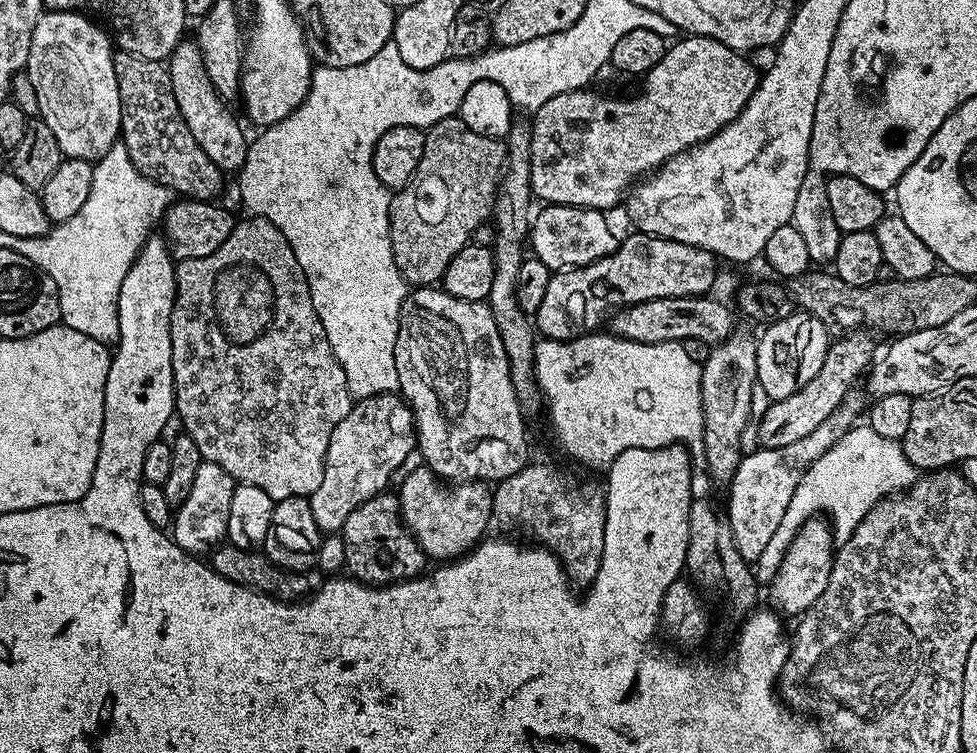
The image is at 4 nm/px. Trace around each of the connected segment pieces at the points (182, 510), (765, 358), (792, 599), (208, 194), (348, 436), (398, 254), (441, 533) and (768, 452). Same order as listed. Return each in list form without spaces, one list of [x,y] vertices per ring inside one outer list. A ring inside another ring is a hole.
[[[209,460],[203,461],[198,466],[198,474],[194,478],[190,494],[186,497],[186,502],[182,502],[182,506],[175,509],[170,529],[172,539],[183,552],[211,553],[212,549],[227,537],[230,502],[234,499],[236,486],[236,481],[232,479],[230,474],[226,474],[226,470],[222,470],[222,466]]]
[[[803,310],[793,311],[792,315],[781,320],[773,320],[766,327],[764,334],[757,339],[756,379],[771,401],[781,400],[797,393],[818,374],[822,362],[826,362],[830,329],[827,324]]]
[[[822,518],[807,520],[798,534],[787,541],[788,550],[778,568],[778,574],[770,585],[771,607],[785,617],[799,618],[822,598],[822,590],[830,582],[834,559],[834,533],[829,523]]]
[[[117,51],[114,74],[118,74],[120,134],[137,170],[181,197],[215,201],[226,180],[225,173],[194,142],[194,134],[190,134],[190,126],[186,126],[178,110],[167,67],[159,60],[142,60],[129,52]]]
[[[380,392],[365,400],[356,400],[350,414],[334,426],[334,434],[330,434],[330,446],[326,450],[326,462],[322,470],[322,482],[318,490],[308,497],[310,510],[314,510],[314,522],[318,522],[321,533],[339,533],[343,529],[346,518],[362,506],[370,498],[380,495],[392,484],[392,475],[406,458],[413,455],[416,448],[416,420],[412,417],[412,408],[404,401],[404,397],[394,392]]]
[[[459,115],[448,116],[442,122],[438,122],[430,129],[424,132],[424,149],[422,150],[422,162],[418,162],[418,170],[413,174],[412,181],[406,187],[399,189],[392,197],[390,206],[390,246],[394,250],[394,262],[402,274],[404,283],[409,286],[436,286],[443,281],[446,270],[458,254],[475,237],[477,230],[485,227],[493,219],[494,209],[496,207],[496,192],[500,189],[500,173],[504,170],[504,154],[506,144],[504,140],[495,140],[486,138],[486,134],[474,134],[466,122],[460,120]]]
[[[418,466],[406,482],[398,485],[400,498],[400,518],[408,528],[408,532],[422,546],[425,556],[436,562],[451,562],[472,551],[481,540],[485,539],[488,523],[492,524],[492,494],[493,489],[487,483],[479,480],[463,482],[445,482],[431,468]]]
[[[849,392],[846,399],[836,407],[834,414],[830,414],[830,418],[826,418],[826,422],[819,424],[812,433],[806,434],[806,438],[790,442],[790,446],[757,447],[756,452],[750,453],[749,456],[748,453],[741,455],[738,470],[732,483],[726,488],[726,517],[733,532],[733,545],[737,547],[744,560],[755,562],[762,558],[762,550],[773,544],[779,537],[776,535],[785,527],[790,498],[794,498],[794,490],[798,490],[802,474],[814,462],[818,462],[818,458],[822,458],[822,454],[826,454],[826,450],[830,450],[830,446],[834,446],[834,442],[838,442],[838,438],[842,438],[842,434],[850,431],[861,419],[866,408],[866,400],[863,395],[860,397],[858,392]]]

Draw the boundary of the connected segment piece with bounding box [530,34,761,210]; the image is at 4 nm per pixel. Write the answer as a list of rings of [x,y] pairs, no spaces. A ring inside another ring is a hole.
[[[685,35],[684,40],[680,40],[676,45],[672,44],[667,49],[664,57],[653,69],[642,76],[644,85],[640,88],[637,96],[599,96],[593,90],[581,90],[578,92],[567,92],[566,94],[558,94],[558,98],[550,98],[550,102],[546,102],[531,117],[532,137],[530,138],[530,182],[532,183],[532,195],[537,201],[549,204],[565,204],[566,206],[574,206],[575,208],[598,208],[601,210],[609,210],[616,203],[623,201],[627,197],[630,189],[641,178],[647,177],[649,174],[661,168],[667,160],[674,158],[678,154],[688,152],[692,148],[697,148],[702,142],[706,142],[714,134],[718,134],[730,122],[734,122],[734,118],[738,118],[738,114],[746,106],[746,102],[750,102],[750,94],[754,94],[754,90],[760,85],[761,73],[756,72],[756,68],[751,64],[749,57],[743,52],[736,52],[730,46],[726,46],[722,42],[718,42],[714,38],[706,38],[705,36]]]

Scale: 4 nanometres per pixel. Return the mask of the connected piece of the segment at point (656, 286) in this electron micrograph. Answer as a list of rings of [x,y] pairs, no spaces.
[[[639,230],[633,233],[625,240],[623,237],[606,258],[585,268],[560,270],[552,275],[542,306],[534,313],[534,324],[541,337],[573,340],[597,331],[614,310],[630,304],[650,302],[654,298],[703,296],[713,291],[718,260],[711,252]]]

